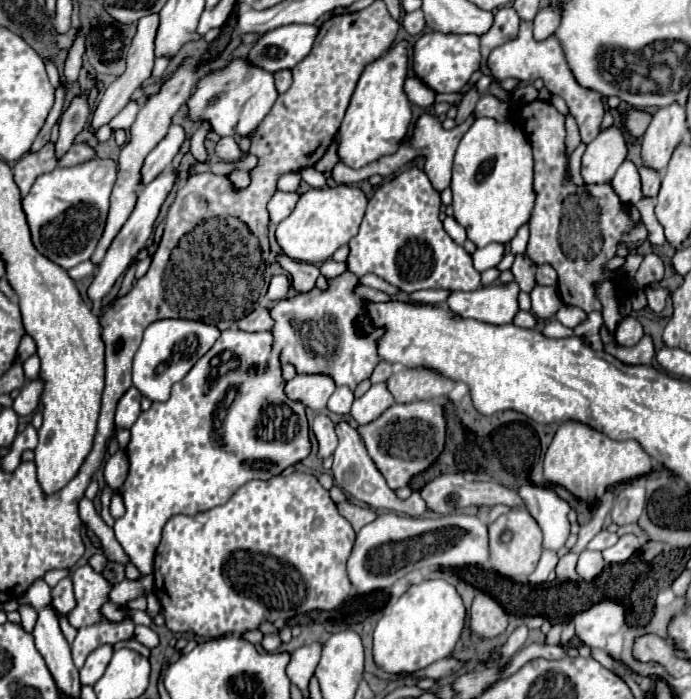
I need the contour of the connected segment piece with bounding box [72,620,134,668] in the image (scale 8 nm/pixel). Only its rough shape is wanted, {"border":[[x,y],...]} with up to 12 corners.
{"border":[[132,620],[80,628],[72,659],[82,668],[98,646],[130,640]]}

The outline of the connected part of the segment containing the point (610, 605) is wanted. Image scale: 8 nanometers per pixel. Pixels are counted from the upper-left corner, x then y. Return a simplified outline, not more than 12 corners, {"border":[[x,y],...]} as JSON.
{"border":[[612,600],[574,616],[576,636],[604,648],[624,626],[624,608]]}

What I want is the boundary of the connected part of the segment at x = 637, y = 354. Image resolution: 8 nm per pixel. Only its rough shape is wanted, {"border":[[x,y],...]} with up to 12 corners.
{"border":[[650,336],[636,346],[618,346],[612,340],[604,346],[620,362],[652,364],[656,354]]}

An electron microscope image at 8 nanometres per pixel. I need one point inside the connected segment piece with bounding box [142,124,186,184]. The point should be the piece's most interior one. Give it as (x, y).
(170, 146)

